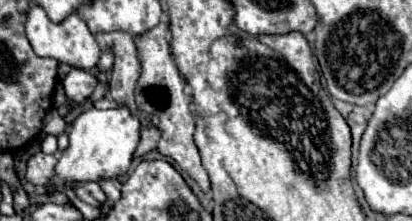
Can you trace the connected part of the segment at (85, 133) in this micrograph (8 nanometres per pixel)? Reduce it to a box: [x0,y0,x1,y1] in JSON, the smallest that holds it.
[51,107,141,187]

